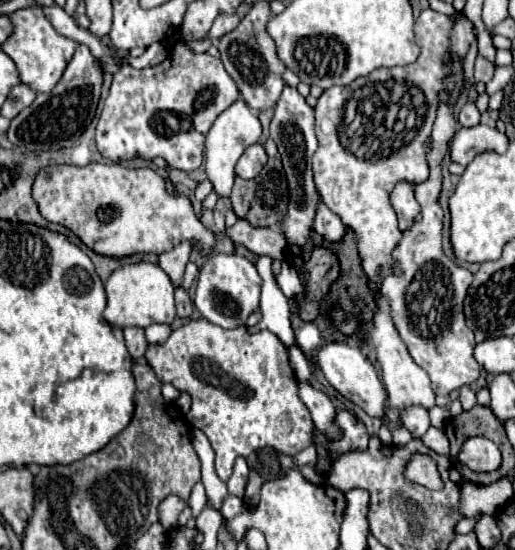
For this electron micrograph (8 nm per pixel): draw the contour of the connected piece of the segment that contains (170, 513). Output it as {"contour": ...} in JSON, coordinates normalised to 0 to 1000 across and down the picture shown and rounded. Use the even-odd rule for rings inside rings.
{"contour":[[[324,904],[313,911],[309,918],[309,951],[320,958],[320,965],[336,965],[344,958],[344,940],[355,929],[359,911],[351,911],[348,904]]]}

